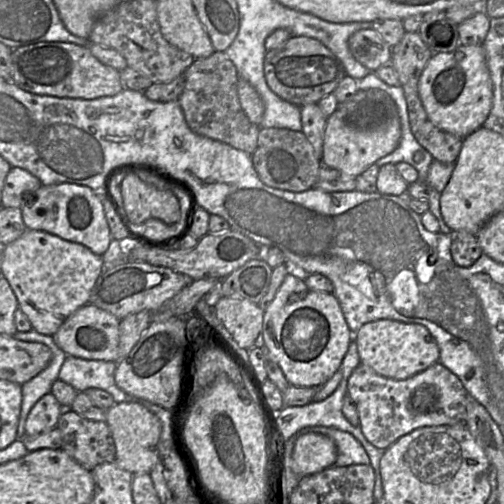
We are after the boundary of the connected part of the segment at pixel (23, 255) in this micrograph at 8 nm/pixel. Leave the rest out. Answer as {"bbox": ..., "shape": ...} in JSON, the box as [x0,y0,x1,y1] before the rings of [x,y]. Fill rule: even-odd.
{"bbox":[1,229,103,336],"shape":[[[26,229],[18,239],[1,247],[1,255],[1,275],[13,290],[18,307],[27,316],[33,330],[44,335],[53,336],[74,312],[89,303],[96,281],[103,272],[102,256],[82,244],[40,230]]]}

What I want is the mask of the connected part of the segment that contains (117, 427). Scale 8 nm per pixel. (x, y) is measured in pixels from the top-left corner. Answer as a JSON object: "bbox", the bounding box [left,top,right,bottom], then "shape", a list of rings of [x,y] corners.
{"bbox":[105,402,161,476],"shape":[[[122,402],[115,403],[107,410],[105,423],[115,445],[114,463],[133,476],[149,474],[154,465],[161,460],[157,450],[161,433],[161,424],[158,418],[137,402]]]}

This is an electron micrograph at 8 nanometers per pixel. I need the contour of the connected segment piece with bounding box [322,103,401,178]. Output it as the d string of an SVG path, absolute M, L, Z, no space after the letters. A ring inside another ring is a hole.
M394 103L394 113L367 128L348 124L337 110L328 117L324 131L322 164L356 178L382 157L392 153L401 139L401 122Z

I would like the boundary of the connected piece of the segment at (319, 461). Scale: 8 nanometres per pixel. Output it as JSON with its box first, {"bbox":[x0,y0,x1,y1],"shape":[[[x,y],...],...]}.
{"bbox":[292,433,337,478],"shape":[[[320,433],[300,436],[292,453],[292,471],[303,478],[334,465],[337,448],[334,441]]]}

